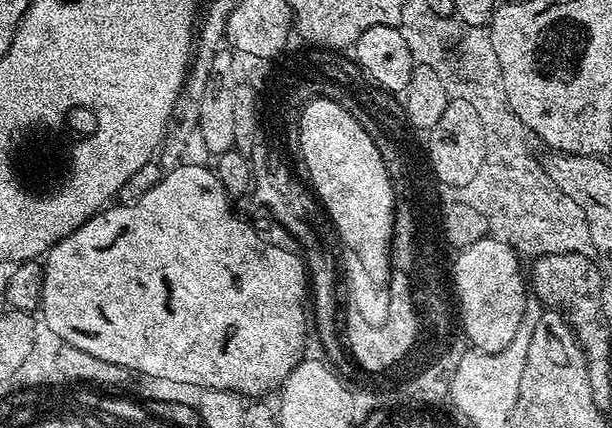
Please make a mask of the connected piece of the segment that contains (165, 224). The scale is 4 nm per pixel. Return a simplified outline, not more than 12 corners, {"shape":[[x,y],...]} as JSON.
{"shape":[[182,162],[43,256],[40,318],[248,397],[305,355],[309,276]]}

